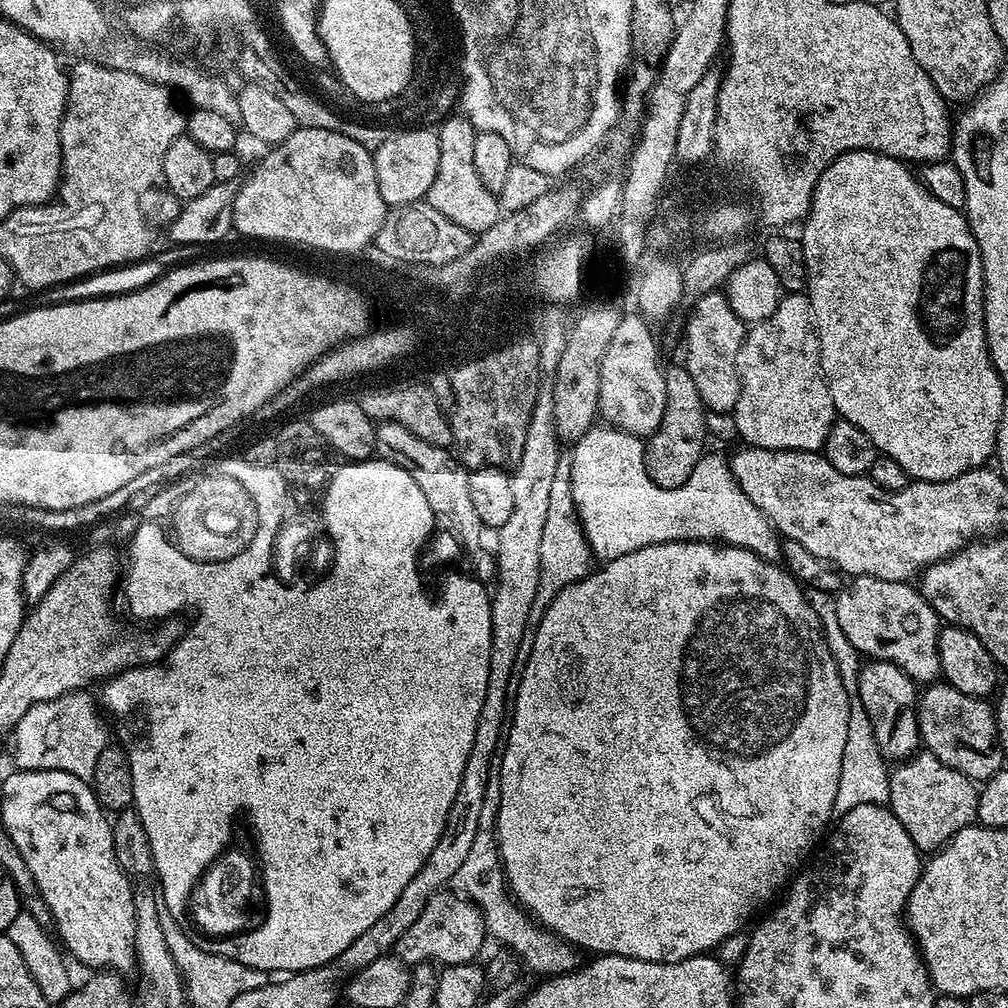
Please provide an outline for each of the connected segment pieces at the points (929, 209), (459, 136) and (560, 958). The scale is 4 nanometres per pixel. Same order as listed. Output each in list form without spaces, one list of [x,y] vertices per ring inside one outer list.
[[[843,152],[816,183],[812,192],[812,208],[802,224],[804,236],[801,235],[799,241],[804,248],[808,271],[806,295],[812,303],[816,339],[820,341],[820,371],[828,383],[837,417],[864,431],[877,453],[894,458],[894,462],[898,462],[912,480],[942,482],[958,478],[958,474],[966,474],[975,468],[983,468],[993,459],[1002,406],[1006,403],[1006,385],[1000,381],[992,364],[992,355],[988,352],[988,339],[984,333],[984,267],[968,218],[961,209],[938,202],[938,198],[926,190],[919,175],[908,168],[911,167],[905,161],[897,160],[895,156],[883,156],[880,152]]]
[[[463,114],[449,115],[443,121],[442,128],[444,132],[438,146],[438,174],[434,174],[434,186],[430,186],[426,202],[434,206],[434,210],[446,214],[450,222],[458,222],[458,226],[467,232],[479,234],[490,230],[490,226],[500,220],[502,209],[497,193],[486,190],[486,186],[482,186],[482,178],[478,178],[478,170],[474,170],[474,138],[477,130]]]
[[[485,802],[482,806],[478,834],[474,834],[474,846],[470,846],[470,855],[466,857],[466,862],[462,862],[458,874],[454,874],[451,887],[457,893],[467,896],[479,908],[484,915],[485,933],[491,939],[493,936],[497,945],[511,951],[525,969],[533,968],[536,972],[544,972],[540,974],[548,978],[574,972],[578,967],[576,945],[537,924],[516,903],[508,882],[504,879],[504,864],[500,860],[500,846],[496,842],[496,810],[497,805],[492,802]]]

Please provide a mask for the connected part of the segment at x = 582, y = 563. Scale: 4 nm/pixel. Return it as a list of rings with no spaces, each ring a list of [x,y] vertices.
[[[561,455],[558,470],[554,470],[554,482],[550,486],[550,506],[546,510],[546,524],[542,526],[542,550],[540,551],[540,577],[538,594],[532,607],[533,621],[539,622],[550,602],[566,586],[584,579],[594,568],[594,557],[588,539],[580,529],[580,515],[576,512],[570,474],[572,473],[571,455]]]

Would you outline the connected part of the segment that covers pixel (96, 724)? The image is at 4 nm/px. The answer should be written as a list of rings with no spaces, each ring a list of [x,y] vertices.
[[[87,691],[71,692],[53,700],[30,706],[14,729],[12,760],[17,769],[26,772],[62,770],[74,778],[92,781],[98,754],[110,742],[108,728],[96,713],[96,704]]]

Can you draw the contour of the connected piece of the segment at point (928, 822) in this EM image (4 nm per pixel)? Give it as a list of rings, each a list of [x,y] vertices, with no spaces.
[[[920,750],[911,758],[897,763],[888,773],[890,798],[887,807],[892,809],[898,822],[906,826],[906,834],[921,854],[939,852],[958,830],[977,823],[976,811],[980,793],[977,785],[966,774],[946,766],[927,750]]]

